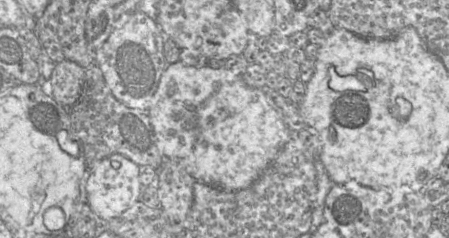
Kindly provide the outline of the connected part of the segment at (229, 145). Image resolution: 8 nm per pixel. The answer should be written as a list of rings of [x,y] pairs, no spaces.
[[[181,61],[168,64],[162,73],[149,117],[164,160],[175,160],[195,181],[225,191],[246,189],[256,182],[293,135],[268,102],[265,91],[249,86],[242,75],[225,68],[190,66]]]

